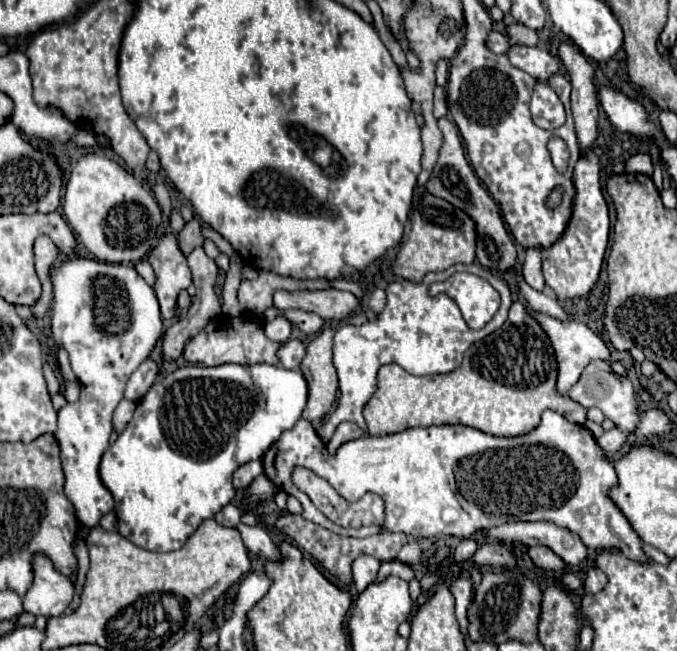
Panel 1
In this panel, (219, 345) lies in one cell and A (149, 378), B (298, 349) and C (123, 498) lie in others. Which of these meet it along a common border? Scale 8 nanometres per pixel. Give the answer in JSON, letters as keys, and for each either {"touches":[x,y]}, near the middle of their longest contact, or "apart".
{"A":"apart","B":{"touches":[276,354]},"C":{"touches":[217,365]}}

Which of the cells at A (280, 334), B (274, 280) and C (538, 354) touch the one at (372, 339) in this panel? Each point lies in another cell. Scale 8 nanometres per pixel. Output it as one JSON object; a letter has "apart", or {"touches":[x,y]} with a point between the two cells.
{"A":"apart","B":"apart","C":{"touches":[425,375]}}

